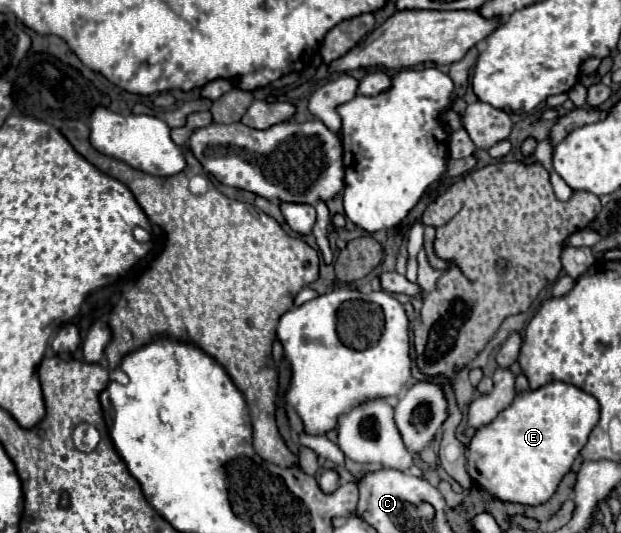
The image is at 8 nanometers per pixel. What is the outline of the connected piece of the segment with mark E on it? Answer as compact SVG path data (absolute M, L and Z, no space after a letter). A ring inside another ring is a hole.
M562 381L546 383L536 391L518 393L514 403L508 409L504 409L496 417L496 421L474 433L468 445L470 451L468 451L466 471L476 485L487 490L498 501L542 505L554 495L558 483L570 471L590 431L598 423L598 417L600 417L598 401L590 393Z

